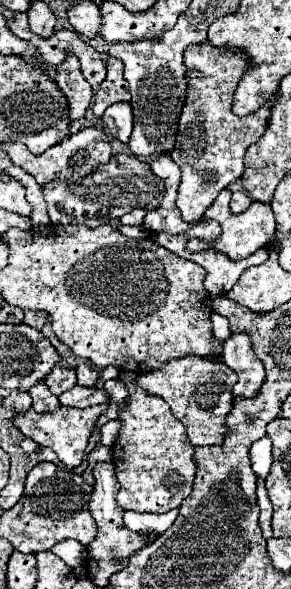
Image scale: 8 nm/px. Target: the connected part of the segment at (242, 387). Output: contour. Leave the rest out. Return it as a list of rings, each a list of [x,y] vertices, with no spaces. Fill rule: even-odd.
[[[235,334],[223,344],[223,362],[239,376],[237,384],[233,386],[233,396],[251,398],[257,394],[261,382],[265,380],[263,364],[255,358],[249,336]]]

